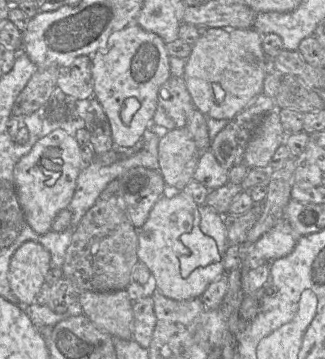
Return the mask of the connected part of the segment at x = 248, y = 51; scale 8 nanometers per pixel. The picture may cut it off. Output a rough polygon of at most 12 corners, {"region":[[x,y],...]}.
{"region":[[209,27],[183,78],[196,109],[232,120],[263,93],[254,28]]}

